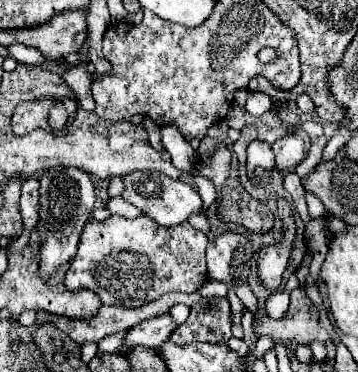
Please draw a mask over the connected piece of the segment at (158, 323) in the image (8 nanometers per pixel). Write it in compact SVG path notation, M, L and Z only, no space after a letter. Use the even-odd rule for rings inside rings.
M162 314L162 318L150 318L146 322L140 322L126 330L124 346L118 350L120 356L126 356L134 346L146 346L152 350L158 350L170 336L170 332L176 328L170 314Z

